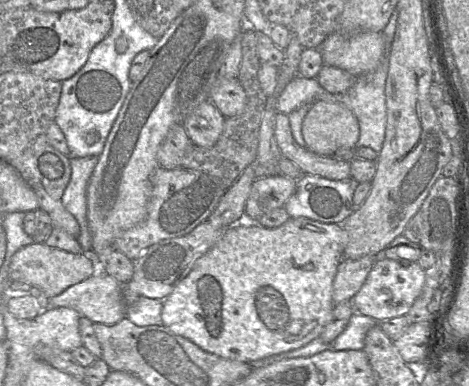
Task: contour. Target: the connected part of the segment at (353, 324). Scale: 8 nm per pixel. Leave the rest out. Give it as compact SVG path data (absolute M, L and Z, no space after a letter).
M354 310L344 331L331 343L335 351L363 350L365 337L370 328L380 326L380 322L372 317L361 315Z

